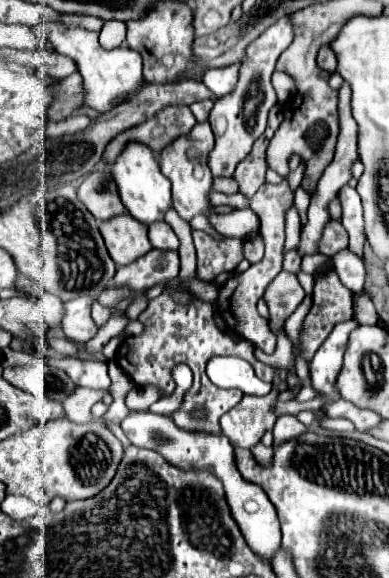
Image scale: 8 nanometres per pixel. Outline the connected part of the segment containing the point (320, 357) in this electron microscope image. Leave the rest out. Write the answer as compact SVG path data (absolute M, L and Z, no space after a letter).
M356 320L338 322L330 336L322 342L322 346L316 350L314 358L310 360L310 380L314 388L320 388L320 396L326 396L326 400L340 398L334 380L342 368L342 356L348 344L348 334L358 326Z

